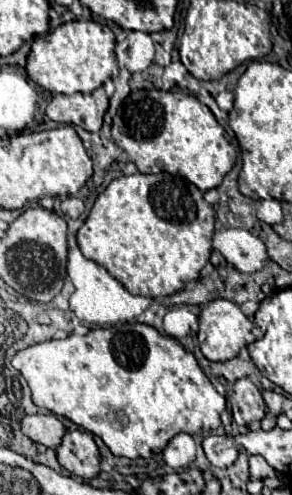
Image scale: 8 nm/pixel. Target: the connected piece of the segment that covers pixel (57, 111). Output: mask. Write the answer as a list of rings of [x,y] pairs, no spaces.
[[[95,89],[89,95],[55,95],[45,113],[55,123],[79,125],[87,131],[99,131],[103,125],[103,115],[109,107],[109,99],[103,89]]]

